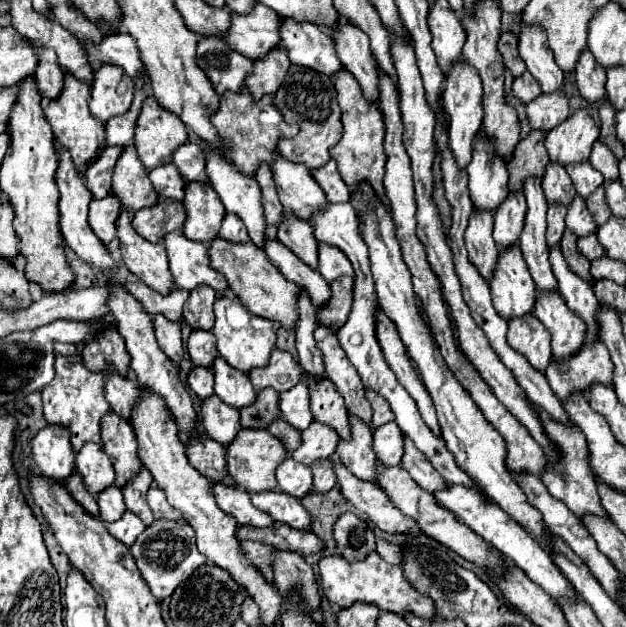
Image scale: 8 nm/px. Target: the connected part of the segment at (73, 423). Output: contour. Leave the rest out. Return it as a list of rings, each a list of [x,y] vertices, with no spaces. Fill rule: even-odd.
[[[57,344],[55,346],[55,378],[43,386],[43,414],[49,424],[59,424],[69,428],[73,450],[87,442],[101,442],[101,428],[99,422],[103,414],[111,412],[105,396],[103,396],[103,372],[91,372],[83,366],[77,346],[73,344]]]

